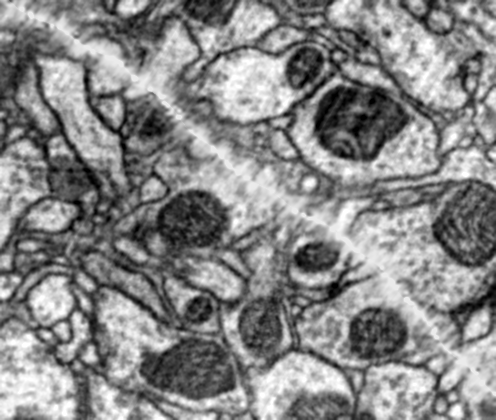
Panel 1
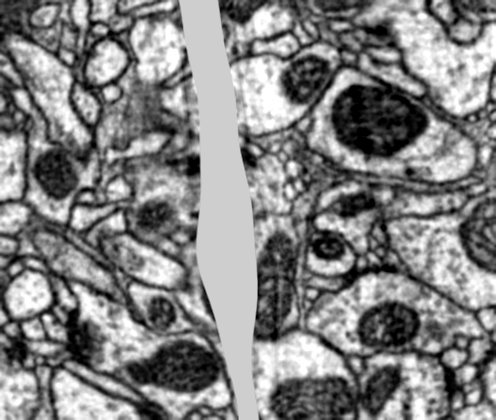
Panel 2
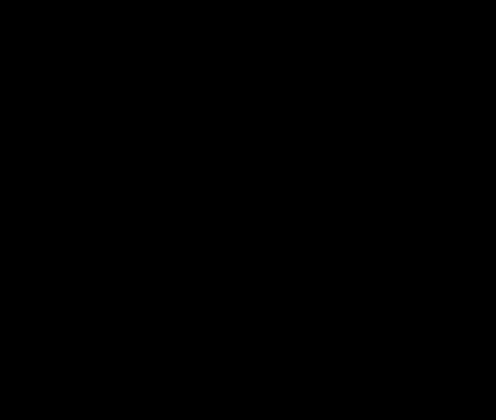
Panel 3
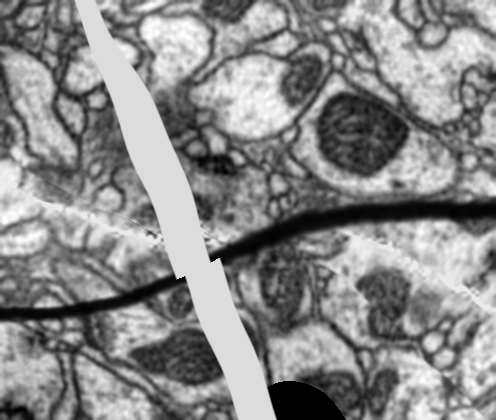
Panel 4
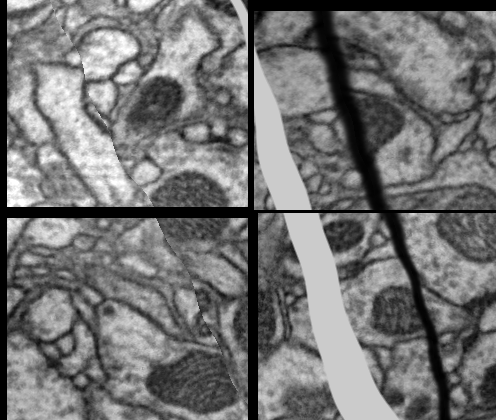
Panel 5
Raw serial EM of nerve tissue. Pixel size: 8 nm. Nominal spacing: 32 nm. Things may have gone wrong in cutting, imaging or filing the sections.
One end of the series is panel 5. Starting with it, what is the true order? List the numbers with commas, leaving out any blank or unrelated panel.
5, 1, 4, 2

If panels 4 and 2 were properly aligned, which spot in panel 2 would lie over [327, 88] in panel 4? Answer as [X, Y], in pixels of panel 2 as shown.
[338, 84]

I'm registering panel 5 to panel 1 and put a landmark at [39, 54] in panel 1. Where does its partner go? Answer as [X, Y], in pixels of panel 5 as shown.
[36, 60]

